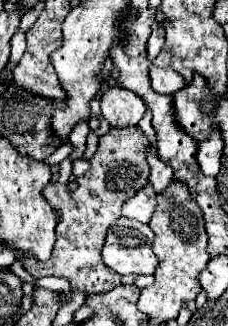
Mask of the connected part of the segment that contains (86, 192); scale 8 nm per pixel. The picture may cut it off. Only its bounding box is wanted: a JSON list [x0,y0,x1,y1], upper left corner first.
[17,127,149,293]

